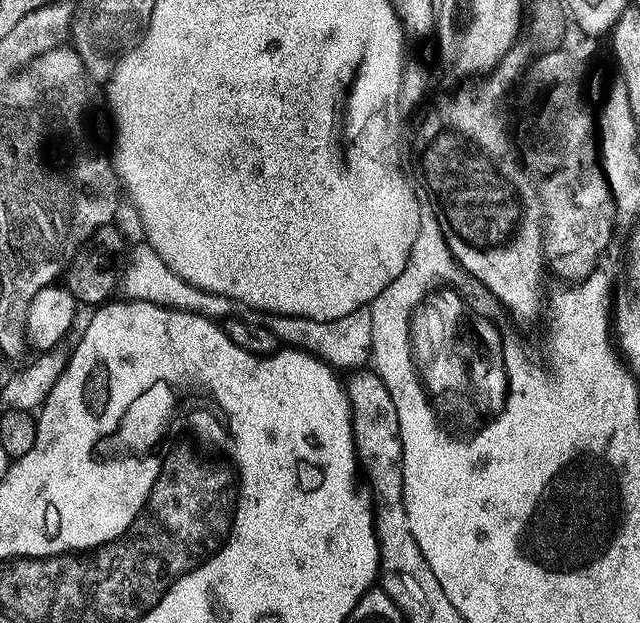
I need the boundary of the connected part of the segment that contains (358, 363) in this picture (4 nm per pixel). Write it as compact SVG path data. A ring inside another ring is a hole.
M368 307L351 310L351 314L343 314L343 318L334 320L312 320L298 316L271 316L260 317L259 323L275 334L282 345L298 348L300 352L310 352L318 356L325 364L334 370L349 368L361 370L371 360L371 314Z

